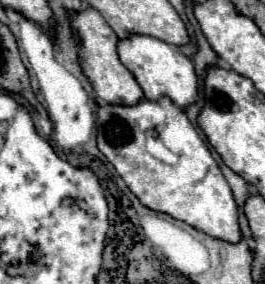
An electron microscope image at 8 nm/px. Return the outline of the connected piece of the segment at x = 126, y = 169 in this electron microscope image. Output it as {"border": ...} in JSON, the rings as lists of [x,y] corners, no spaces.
{"border":[[[160,98],[158,102],[140,100],[136,106],[100,106],[96,110],[98,116],[98,148],[108,158],[108,162],[122,176],[132,194],[150,210],[164,212],[174,220],[182,220],[192,228],[204,232],[210,238],[236,244],[242,240],[240,224],[238,224],[238,206],[234,202],[232,190],[224,180],[216,160],[212,158],[208,146],[198,136],[196,128],[188,120],[186,112],[172,104],[168,98]]]}

